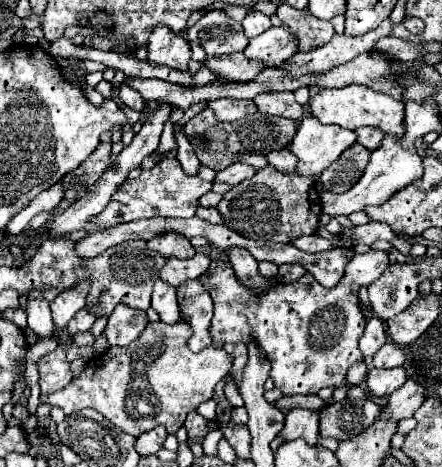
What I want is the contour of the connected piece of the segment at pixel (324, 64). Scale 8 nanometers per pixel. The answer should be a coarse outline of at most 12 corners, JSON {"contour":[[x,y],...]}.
{"contour":[[385,18],[365,36],[335,34],[313,52],[297,52],[281,68],[301,76],[323,72],[373,50],[391,36]]}

